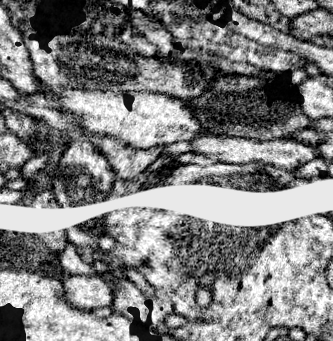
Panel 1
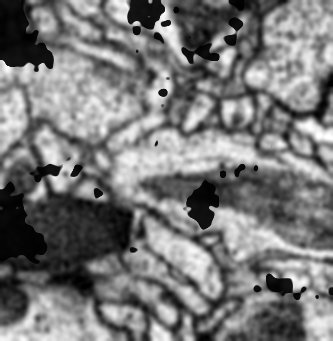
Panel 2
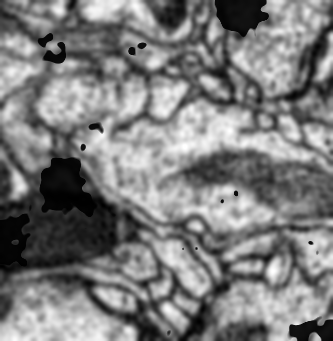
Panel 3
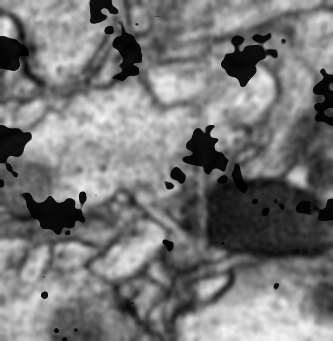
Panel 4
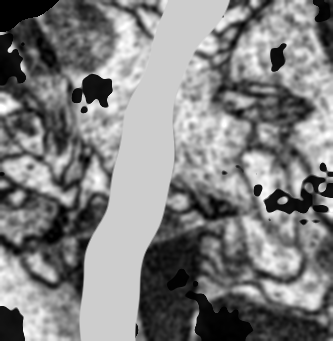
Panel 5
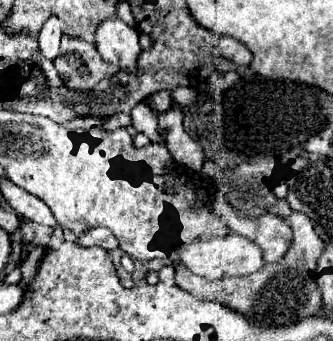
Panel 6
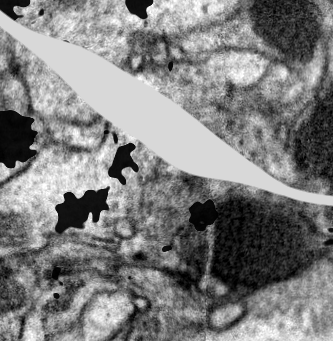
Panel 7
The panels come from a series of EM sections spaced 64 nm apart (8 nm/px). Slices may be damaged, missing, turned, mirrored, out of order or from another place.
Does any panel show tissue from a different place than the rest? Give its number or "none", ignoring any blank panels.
1

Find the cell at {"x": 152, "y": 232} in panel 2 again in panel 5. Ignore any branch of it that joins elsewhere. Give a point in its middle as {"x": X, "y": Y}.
{"x": 29, "y": 173}

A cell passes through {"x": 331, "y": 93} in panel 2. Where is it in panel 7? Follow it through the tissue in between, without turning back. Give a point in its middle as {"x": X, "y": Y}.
{"x": 1, "y": 62}

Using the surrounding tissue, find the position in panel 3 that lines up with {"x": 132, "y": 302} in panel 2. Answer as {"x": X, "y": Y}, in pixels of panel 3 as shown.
{"x": 127, "y": 290}

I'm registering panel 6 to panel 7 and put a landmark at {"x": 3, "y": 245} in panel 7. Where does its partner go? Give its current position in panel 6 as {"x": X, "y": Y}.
{"x": 11, "y": 122}

